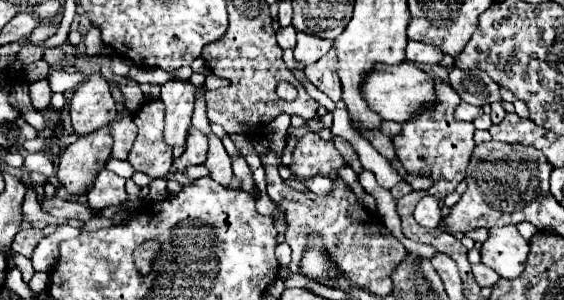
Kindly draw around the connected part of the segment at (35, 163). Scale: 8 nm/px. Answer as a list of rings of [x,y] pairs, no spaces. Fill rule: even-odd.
[[[44,152],[29,153],[24,159],[24,166],[29,173],[40,172],[46,178],[50,178],[52,168],[54,168]]]

